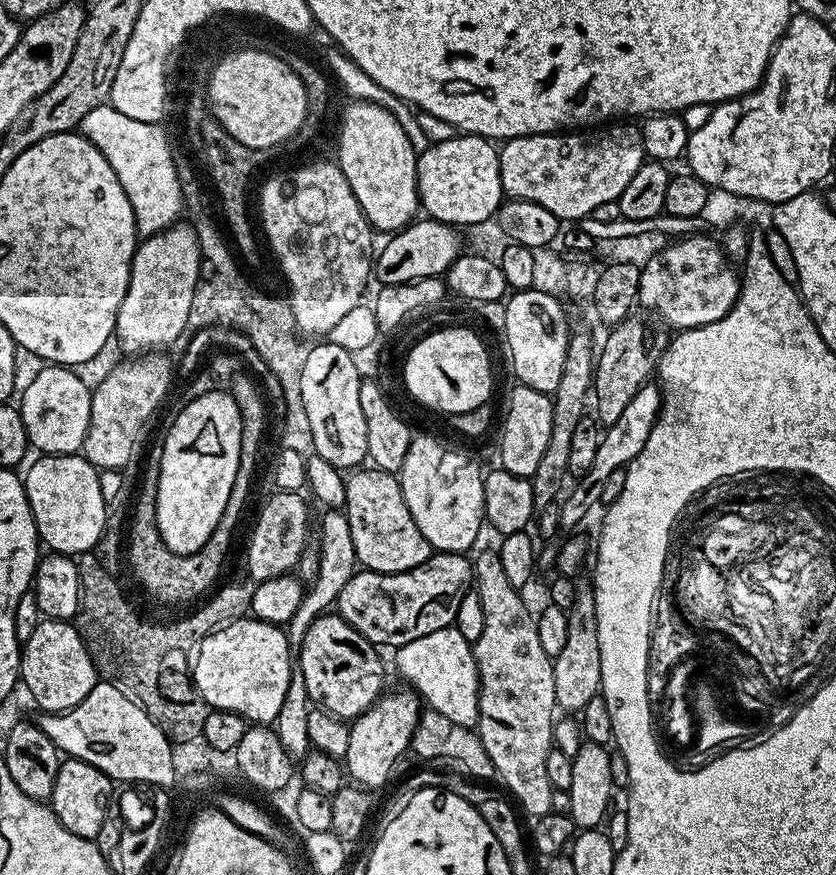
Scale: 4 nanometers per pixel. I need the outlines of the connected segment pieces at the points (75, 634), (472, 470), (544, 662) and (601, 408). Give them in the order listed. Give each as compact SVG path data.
M41 619L40 624L31 632L28 640L24 642L24 679L26 688L30 692L56 692L60 700L75 701L83 698L98 683L96 665L90 659L85 649L84 640L75 625L65 620Z
M413 435L398 473L406 506L436 552L463 552L480 536L484 518L484 476L468 456L443 448L432 436Z
M499 551L484 552L474 560L474 588L482 598L482 611L486 613L486 626L482 626L482 638L472 644L472 653L476 659L476 669L480 675L480 719L478 735L484 749L496 767L497 777L512 791L511 799L532 818L544 816L553 811L553 787L546 775L546 754L554 746L552 711L558 708L554 690L553 657L542 650L538 642L536 616L528 613L521 593L506 579L502 571Z
M635 318L623 320L609 333L606 346L599 349L594 360L594 404L596 400L596 416L604 426L618 422L622 418L622 410L626 410L630 398L638 394L642 385L649 383L648 371L654 368L654 356L648 353L648 340L644 337L644 324Z

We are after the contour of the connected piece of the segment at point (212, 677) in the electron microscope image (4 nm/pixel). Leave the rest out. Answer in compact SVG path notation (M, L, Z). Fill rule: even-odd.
M241 618L227 624L225 628L213 630L198 645L196 665L191 665L190 677L209 709L236 712L249 722L275 721L280 709L289 699L287 696L288 687L292 684L292 672L294 676L294 652L288 649L288 636L284 631L278 624L267 624L264 620L255 618Z

